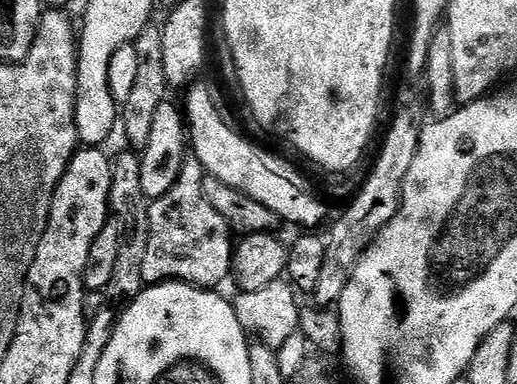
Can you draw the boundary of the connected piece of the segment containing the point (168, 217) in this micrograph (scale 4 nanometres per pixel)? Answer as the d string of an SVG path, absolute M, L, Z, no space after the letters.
M195 155L184 158L184 166L174 187L166 195L155 198L149 207L149 247L142 264L142 279L145 286L162 285L165 281L182 281L186 285L201 287L220 287L224 280L229 280L232 271L232 254L234 252L234 234L232 229L214 211L210 199L206 197L204 182L206 174L202 163Z

